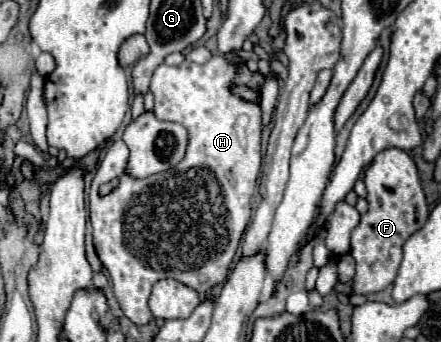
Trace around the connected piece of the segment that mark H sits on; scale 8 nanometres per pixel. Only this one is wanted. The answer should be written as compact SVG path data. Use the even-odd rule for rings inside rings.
M213 56L207 64L195 64L183 60L179 66L159 64L153 72L151 92L155 98L155 116L161 120L179 122L187 128L189 144L185 158L171 170L153 174L149 178L125 176L129 149L122 139L111 144L103 162L99 162L91 192L89 192L89 216L93 226L93 244L101 264L109 270L113 282L113 294L123 314L133 324L147 324L151 312L147 306L151 286L161 278L175 278L185 286L205 294L211 286L225 282L231 262L235 258L239 238L251 216L251 196L255 192L255 180L261 164L261 108L253 102L235 98L229 92L231 84L249 84L261 88L263 76L249 72L247 66L237 70L229 58ZM117 178L119 186L109 196L99 196L97 188Z

